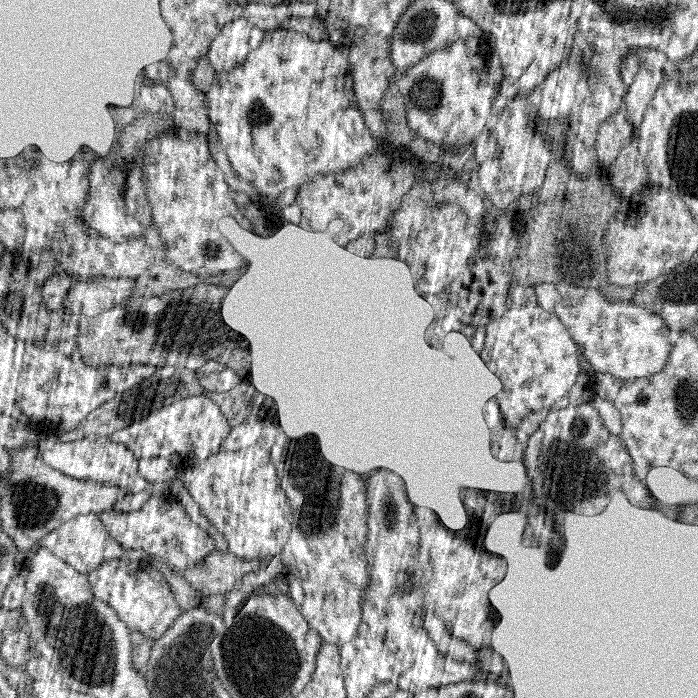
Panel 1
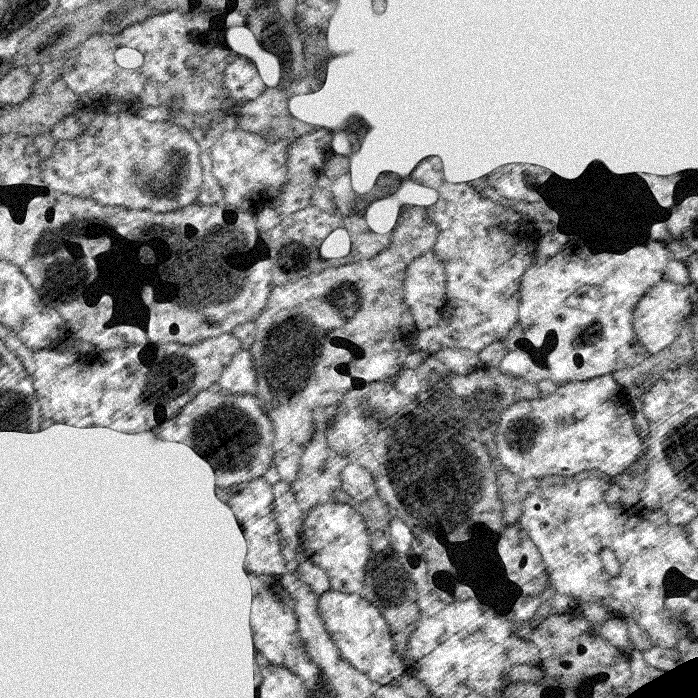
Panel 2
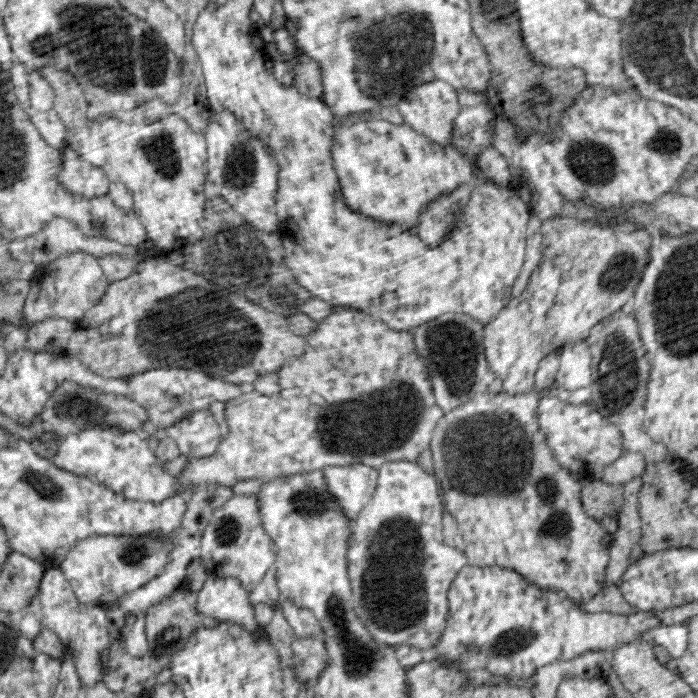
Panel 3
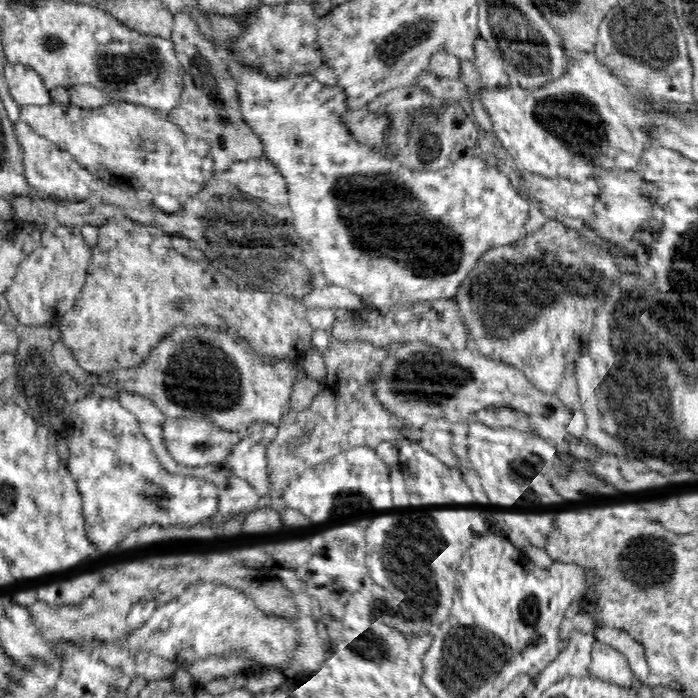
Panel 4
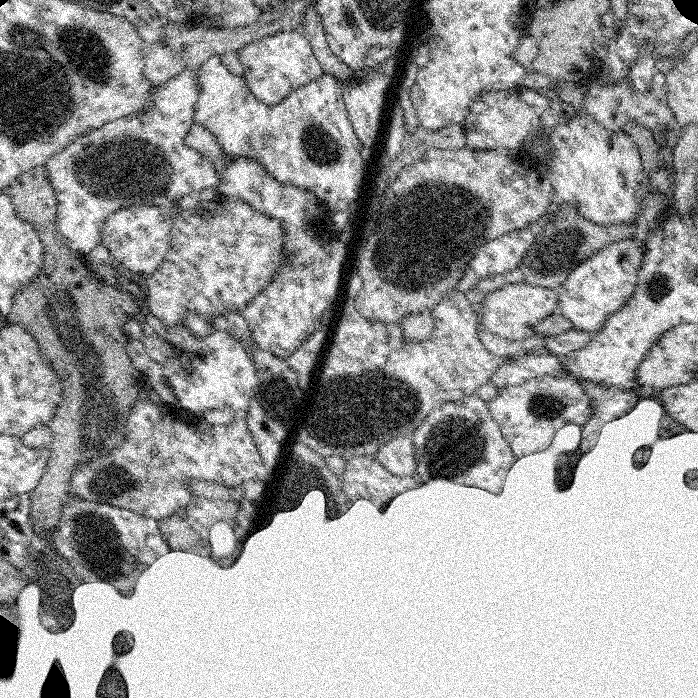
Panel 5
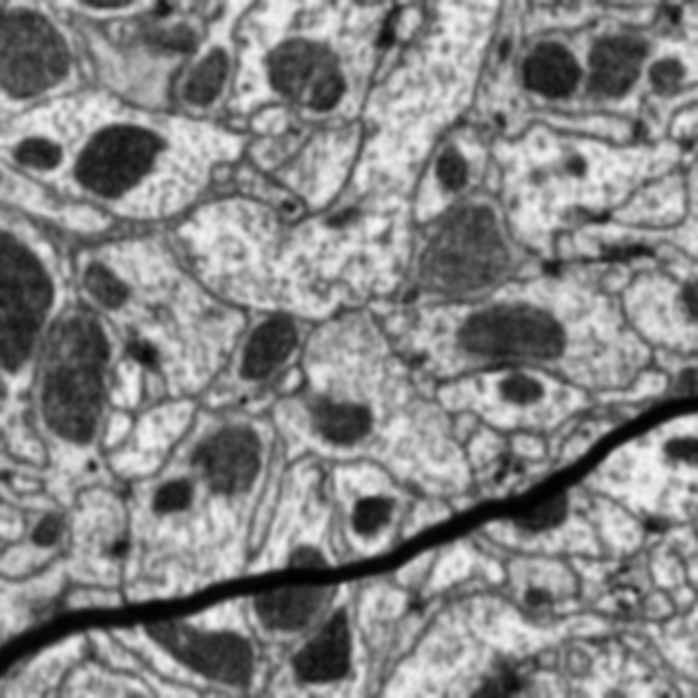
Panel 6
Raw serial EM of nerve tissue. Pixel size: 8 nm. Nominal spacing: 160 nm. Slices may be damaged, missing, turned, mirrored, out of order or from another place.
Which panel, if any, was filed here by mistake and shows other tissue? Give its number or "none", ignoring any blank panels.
none

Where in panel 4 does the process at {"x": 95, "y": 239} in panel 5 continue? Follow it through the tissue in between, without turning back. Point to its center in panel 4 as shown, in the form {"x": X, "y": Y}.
{"x": 387, "y": 33}

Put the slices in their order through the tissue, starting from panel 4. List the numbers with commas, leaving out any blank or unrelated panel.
4, 6, 3, 5, 2, 1

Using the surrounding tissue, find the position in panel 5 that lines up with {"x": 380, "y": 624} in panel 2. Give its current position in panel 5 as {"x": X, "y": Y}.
{"x": 595, "y": 266}

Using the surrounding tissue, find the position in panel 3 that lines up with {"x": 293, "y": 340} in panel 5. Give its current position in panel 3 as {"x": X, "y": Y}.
{"x": 406, "y": 307}

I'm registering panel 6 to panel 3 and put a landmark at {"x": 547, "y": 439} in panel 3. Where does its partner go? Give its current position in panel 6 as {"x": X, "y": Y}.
{"x": 158, "y": 455}

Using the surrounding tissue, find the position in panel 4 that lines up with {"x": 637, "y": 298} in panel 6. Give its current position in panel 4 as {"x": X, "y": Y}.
{"x": 84, "y": 263}

